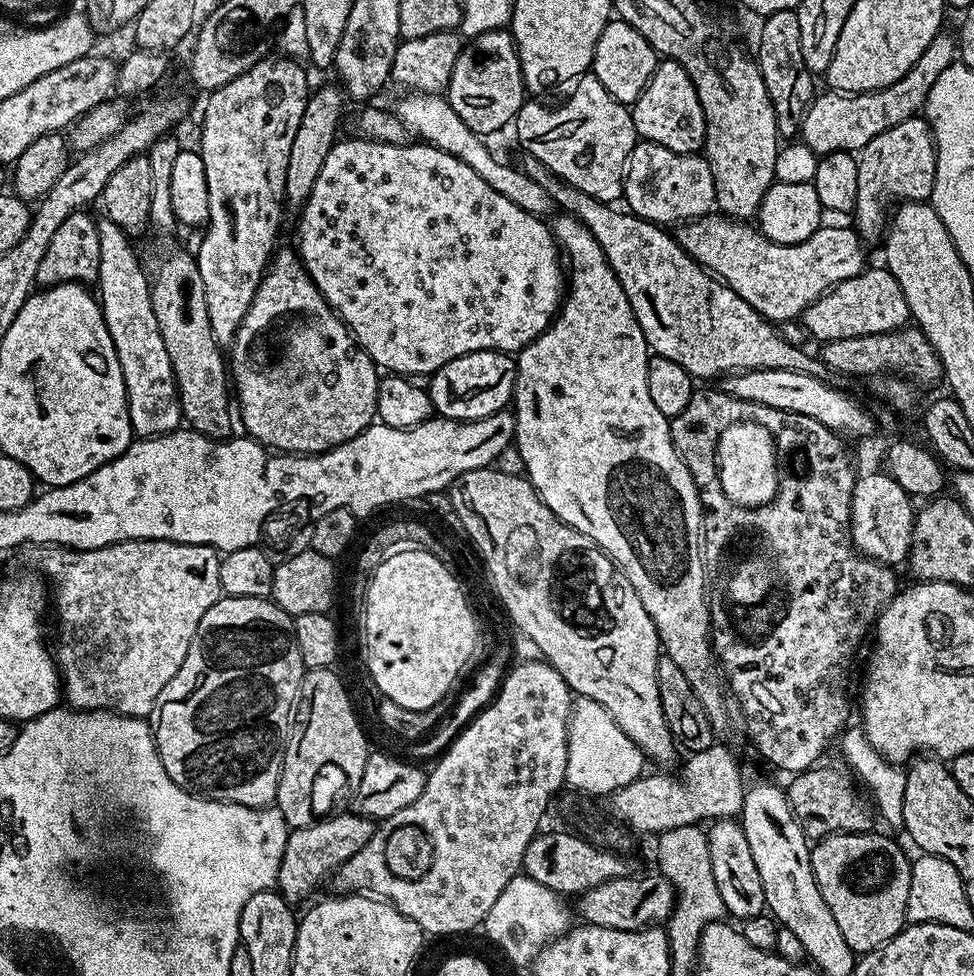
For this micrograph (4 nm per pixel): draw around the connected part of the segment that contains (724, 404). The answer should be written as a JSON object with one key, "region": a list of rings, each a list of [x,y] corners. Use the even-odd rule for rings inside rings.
{"region":[[[700,388],[693,389],[686,407],[676,416],[671,417],[671,440],[678,449],[680,457],[687,464],[691,476],[713,476],[717,469],[717,460],[712,454],[712,432],[722,433],[726,426],[724,420],[748,419],[753,416],[756,423],[760,423],[760,403],[746,402],[745,399],[734,398],[724,389]]]}

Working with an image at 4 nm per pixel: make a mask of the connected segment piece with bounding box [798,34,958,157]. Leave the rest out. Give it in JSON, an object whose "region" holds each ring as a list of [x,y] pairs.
{"region":[[[941,34],[935,36],[926,46],[922,58],[906,70],[898,82],[873,92],[838,92],[824,90],[809,104],[806,114],[802,118],[798,136],[816,155],[829,156],[832,152],[859,153],[878,134],[898,126],[898,122],[906,122],[912,116],[920,116],[924,111],[924,103],[928,100],[931,87],[938,80],[942,70],[946,70],[958,60],[958,40],[955,35]]]}

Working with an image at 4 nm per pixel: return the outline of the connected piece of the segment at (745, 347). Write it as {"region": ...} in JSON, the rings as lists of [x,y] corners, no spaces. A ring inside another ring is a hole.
{"region":[[[527,154],[521,157],[521,160],[518,160],[518,167],[530,178],[534,178],[538,186],[542,186],[546,194],[550,195],[553,205],[561,207],[560,210],[563,213],[575,216],[594,234],[595,240],[604,250],[608,265],[614,270],[619,284],[626,292],[627,300],[631,304],[631,309],[634,310],[635,318],[642,328],[642,334],[647,340],[649,349],[655,355],[677,362],[698,380],[714,376],[718,378],[750,369],[788,369],[820,379],[827,375],[827,368],[821,363],[819,357],[809,356],[804,348],[795,347],[782,339],[773,323],[757,314],[748,302],[739,298],[738,294],[716,279],[707,269],[701,267],[696,260],[690,259],[667,229],[650,223],[649,220],[644,220],[630,211],[623,209],[620,211],[613,205],[591,198],[584,191],[565,183],[548,167],[542,166],[538,158]]]}

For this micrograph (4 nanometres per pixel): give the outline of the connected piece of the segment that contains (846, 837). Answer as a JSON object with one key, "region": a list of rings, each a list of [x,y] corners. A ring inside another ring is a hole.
{"region":[[[839,832],[825,840],[815,841],[812,848],[812,865],[818,890],[822,890],[822,898],[826,898],[830,914],[834,914],[846,942],[857,954],[872,952],[890,942],[904,929],[908,918],[906,898],[910,898],[912,860],[890,837],[879,836],[878,832]]]}

